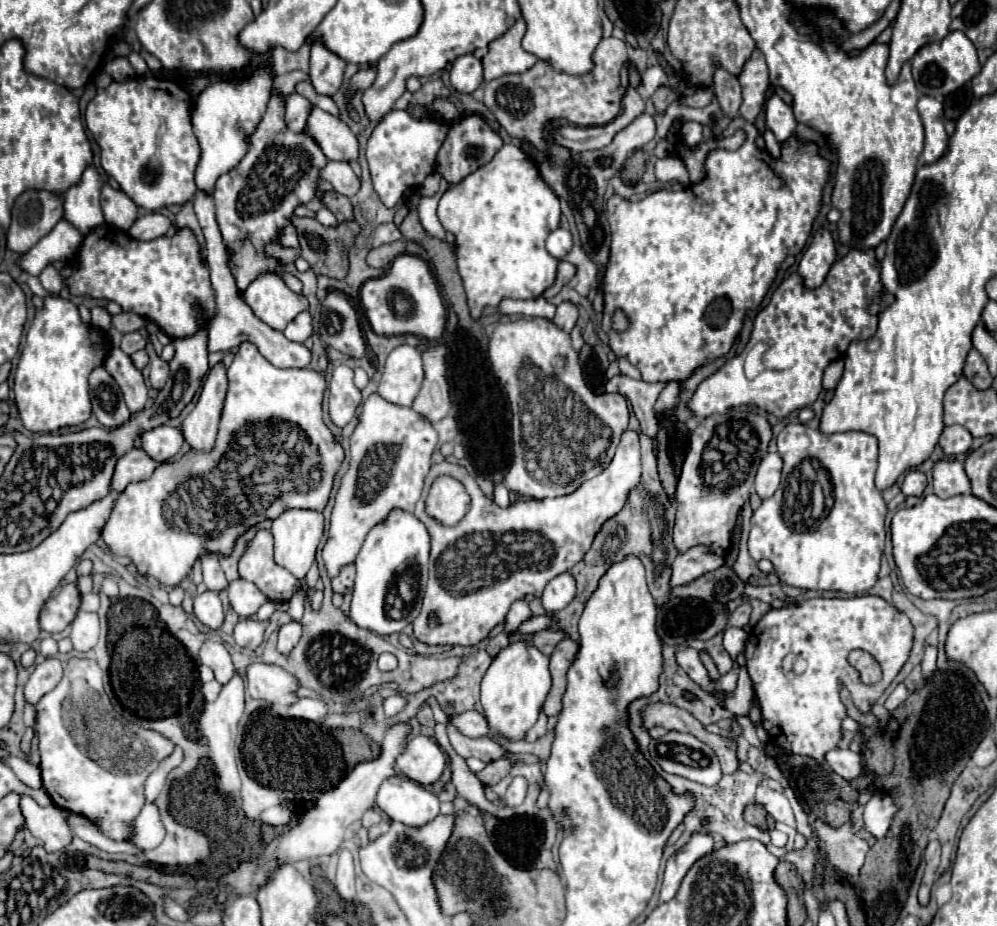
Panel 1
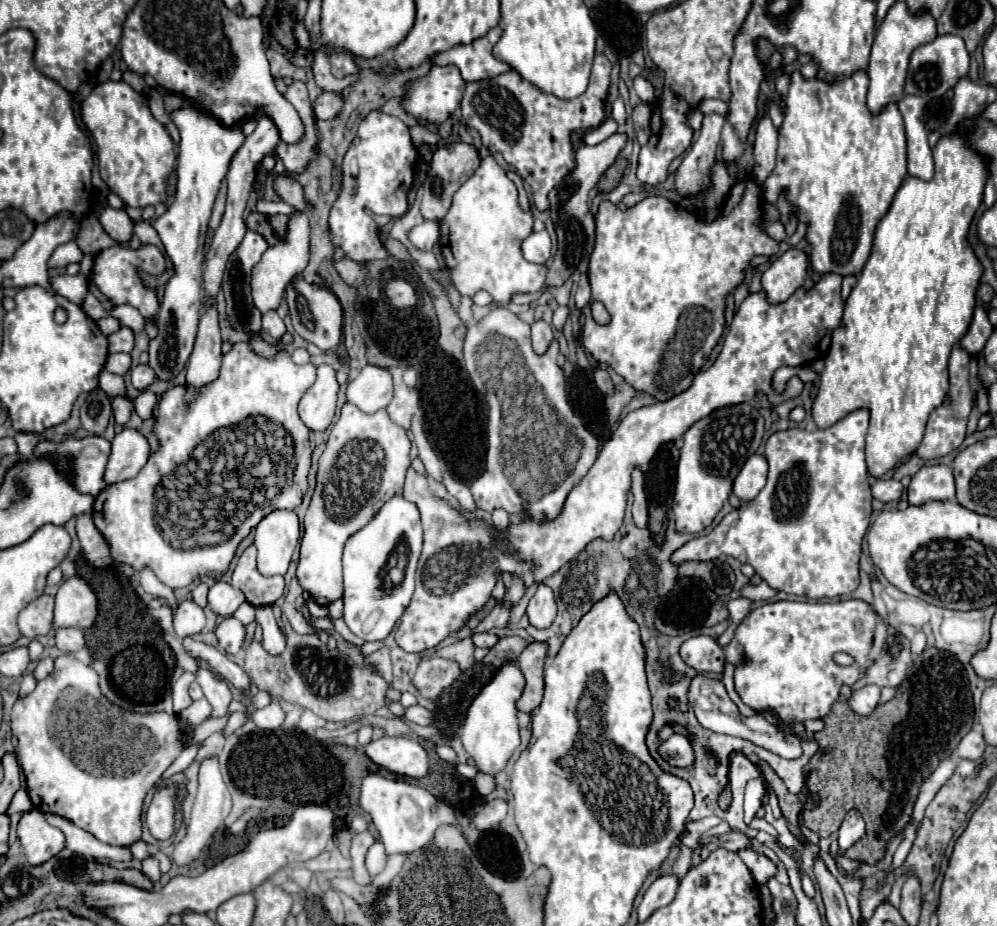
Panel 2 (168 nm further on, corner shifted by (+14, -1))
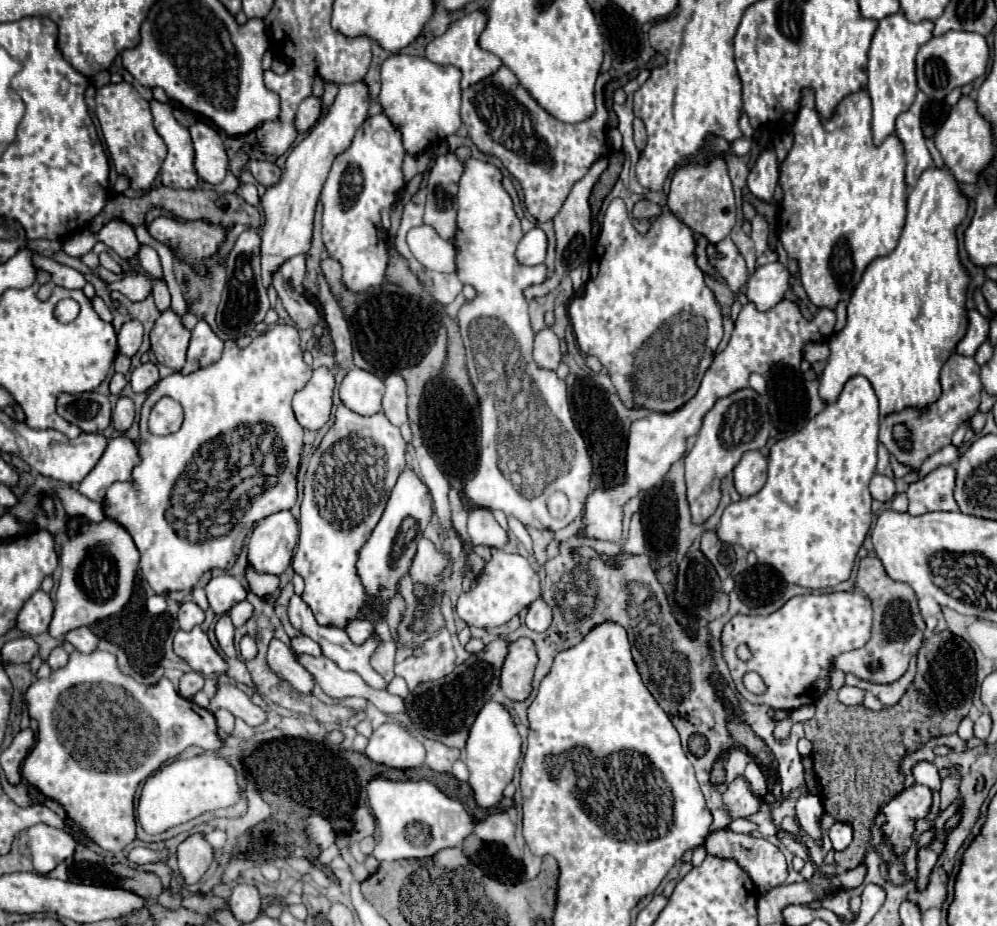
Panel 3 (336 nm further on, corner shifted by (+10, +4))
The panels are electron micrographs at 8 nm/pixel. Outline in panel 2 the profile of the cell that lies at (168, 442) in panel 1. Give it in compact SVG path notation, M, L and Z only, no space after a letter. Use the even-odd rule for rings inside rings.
M124 428L112 440L112 452L106 464L104 482L110 486L134 478L146 464L148 456L150 456L148 440L138 430Z

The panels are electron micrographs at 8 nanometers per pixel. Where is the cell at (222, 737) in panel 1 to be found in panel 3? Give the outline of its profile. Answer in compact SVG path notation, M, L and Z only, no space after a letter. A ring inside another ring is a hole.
M204 833L188 835L178 845L178 867L184 877L184 883L186 885L196 883L210 867L212 859L214 859L214 853L210 843L206 841L206 835Z

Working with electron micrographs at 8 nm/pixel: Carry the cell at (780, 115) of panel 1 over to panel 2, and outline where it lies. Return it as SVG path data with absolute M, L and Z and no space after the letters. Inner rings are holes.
M764 116L756 128L754 142L754 170L752 178L762 186L764 180L772 174L776 164L776 148L778 148L778 132L772 126L770 118Z

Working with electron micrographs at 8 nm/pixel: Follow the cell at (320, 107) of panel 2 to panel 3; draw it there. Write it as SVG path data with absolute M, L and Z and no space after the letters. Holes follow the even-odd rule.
M308 97L300 103L300 109L296 113L296 129L298 133L304 133L308 131L322 115L324 111L324 105L322 105L322 99L320 97Z

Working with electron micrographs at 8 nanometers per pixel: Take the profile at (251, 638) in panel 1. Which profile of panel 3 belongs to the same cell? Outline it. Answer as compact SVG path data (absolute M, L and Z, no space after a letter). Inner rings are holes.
M222 615L216 623L216 639L220 643L220 649L226 657L238 657L236 645L234 645L234 623L228 615Z

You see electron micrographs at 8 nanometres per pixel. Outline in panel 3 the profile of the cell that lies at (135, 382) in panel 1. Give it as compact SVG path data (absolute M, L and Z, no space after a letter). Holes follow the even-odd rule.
M120 397L114 411L112 411L112 425L116 427L116 431L124 433L132 421L134 421L134 403L130 397Z

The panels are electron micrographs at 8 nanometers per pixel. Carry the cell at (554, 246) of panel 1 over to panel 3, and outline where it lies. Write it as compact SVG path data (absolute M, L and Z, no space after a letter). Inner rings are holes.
M534 227L522 237L516 257L524 265L538 265L538 263L544 263L546 259L546 247L548 247L546 233L540 227Z

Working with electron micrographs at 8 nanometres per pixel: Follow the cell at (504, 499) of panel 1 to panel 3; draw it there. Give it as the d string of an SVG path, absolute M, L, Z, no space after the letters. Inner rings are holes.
M508 517L508 527L510 527L510 531L524 543L524 547L532 553L532 541L530 541L530 535L528 535L526 527L524 527L516 517Z

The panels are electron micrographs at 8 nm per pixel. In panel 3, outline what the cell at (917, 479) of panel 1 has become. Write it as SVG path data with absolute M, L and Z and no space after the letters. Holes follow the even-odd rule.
M876 473L872 477L872 481L870 481L870 493L872 493L874 499L884 503L884 501L888 501L888 499L892 499L896 495L896 483L894 483L892 477Z

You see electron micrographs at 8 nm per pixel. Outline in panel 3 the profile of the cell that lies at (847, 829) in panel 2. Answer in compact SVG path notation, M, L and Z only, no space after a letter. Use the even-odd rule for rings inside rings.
M834 823L830 829L828 829L828 835L832 839L832 845L836 851L842 851L850 845L852 841L852 825L848 823Z

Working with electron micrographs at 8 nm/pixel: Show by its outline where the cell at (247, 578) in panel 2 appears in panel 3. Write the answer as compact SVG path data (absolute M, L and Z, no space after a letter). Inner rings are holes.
M246 567L246 581L250 591L260 599L268 599L280 587L278 575L260 575L258 571L252 571L252 567Z

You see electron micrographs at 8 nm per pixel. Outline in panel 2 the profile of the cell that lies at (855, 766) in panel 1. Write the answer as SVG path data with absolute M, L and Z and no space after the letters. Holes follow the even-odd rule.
M696 676L692 678L692 684L690 684L690 690L688 690L688 700L690 700L690 706L698 718L698 722L712 730L712 732L720 732L720 734L732 734L732 736L738 736L738 738L744 738L744 740L750 740L774 754L778 754L780 758L800 758L802 750L800 750L800 740L796 736L790 736L790 734L784 734L780 732L776 726L772 726L770 722L764 720L762 714L756 714L756 716L742 716L736 708L736 704L728 698L728 692L724 688L724 684L720 680L714 680L714 678L708 678L708 676Z

